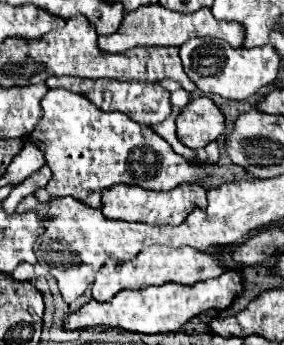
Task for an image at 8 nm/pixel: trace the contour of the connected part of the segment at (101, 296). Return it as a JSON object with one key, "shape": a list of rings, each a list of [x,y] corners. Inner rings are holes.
{"shape":[[[148,246],[142,250],[134,260],[130,262],[118,262],[118,260],[106,260],[102,270],[98,270],[94,284],[92,284],[92,296],[98,302],[108,302],[114,298],[114,294],[122,290],[140,290],[146,286],[162,286],[168,282],[186,284],[192,286],[196,282],[204,282],[210,278],[218,278],[224,272],[224,266],[218,262],[218,248],[208,248],[204,252],[196,252],[190,246],[182,248],[166,248],[166,246]]]}

